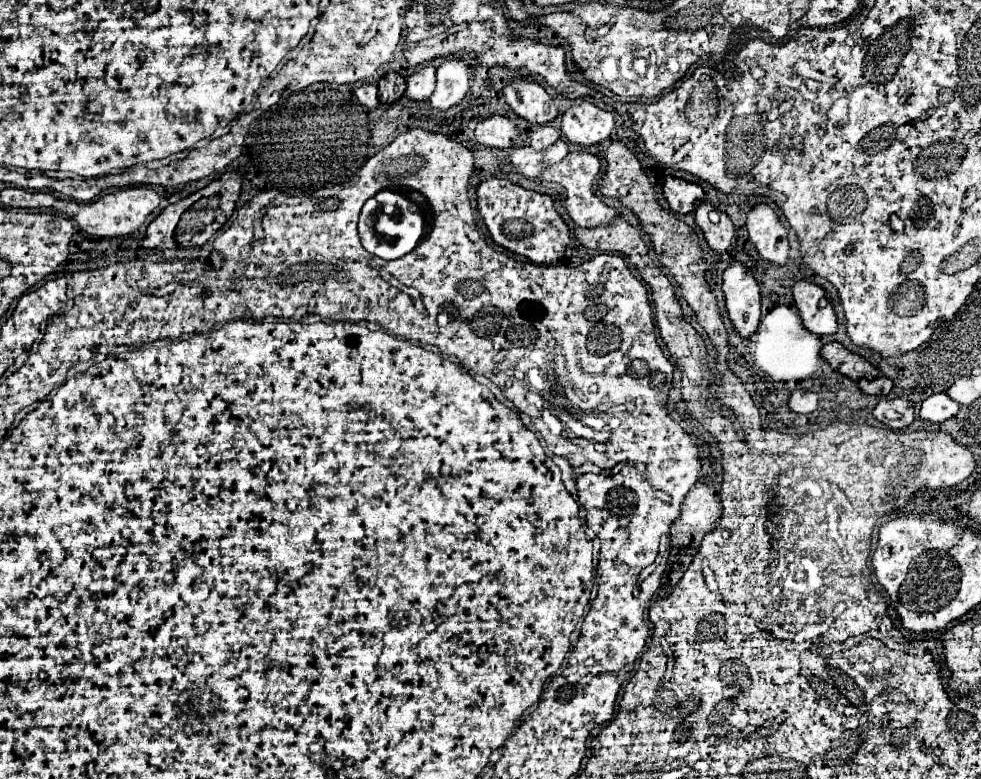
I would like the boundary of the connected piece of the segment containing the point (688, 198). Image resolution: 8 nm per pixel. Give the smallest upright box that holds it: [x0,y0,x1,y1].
[664,177,704,213]

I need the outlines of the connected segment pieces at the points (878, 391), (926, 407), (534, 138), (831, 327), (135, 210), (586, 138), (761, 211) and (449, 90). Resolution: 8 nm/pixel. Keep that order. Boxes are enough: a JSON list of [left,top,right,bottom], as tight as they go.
[[858,375,894,395],[920,391,960,423],[530,125,560,151],[792,281,838,335],[56,187,160,237],[562,99,612,145],[746,203,788,265],[430,59,468,109]]

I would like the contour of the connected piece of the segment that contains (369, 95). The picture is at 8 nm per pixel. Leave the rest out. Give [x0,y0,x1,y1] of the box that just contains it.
[356,83,380,107]

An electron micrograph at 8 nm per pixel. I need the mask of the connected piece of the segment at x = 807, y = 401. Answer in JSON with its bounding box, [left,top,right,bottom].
[788,389,820,415]

